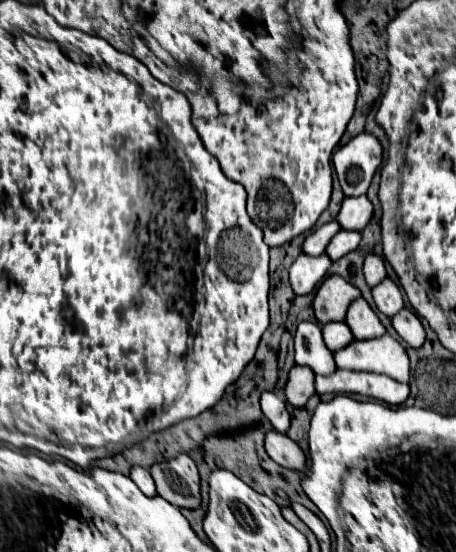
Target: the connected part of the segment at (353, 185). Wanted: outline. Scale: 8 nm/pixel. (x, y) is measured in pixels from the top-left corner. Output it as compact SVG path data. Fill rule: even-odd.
M360 133L360 135L356 135L354 139L350 139L344 147L340 147L334 153L332 163L334 163L334 171L336 171L336 177L338 177L338 183L342 187L344 197L364 195L366 189L368 189L368 185L370 185L372 175L382 165L382 145L380 145L380 141L374 135Z

